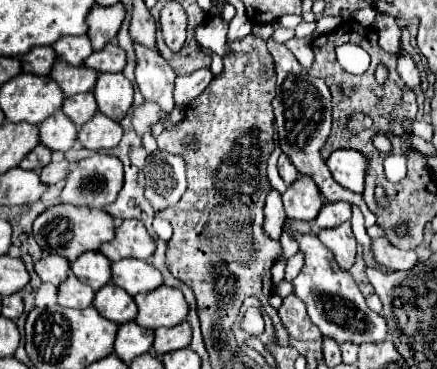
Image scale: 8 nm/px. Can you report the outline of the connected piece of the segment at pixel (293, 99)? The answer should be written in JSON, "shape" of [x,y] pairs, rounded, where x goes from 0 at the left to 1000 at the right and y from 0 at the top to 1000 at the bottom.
{"shape":[[[616,106],[611,111],[611,133],[629,165],[629,198],[634,198],[634,252],[625,268],[625,295],[629,295],[629,339],[634,339],[634,382],[643,409],[666,431],[666,442],[680,453],[680,463],[689,474],[703,474],[721,491],[721,501],[730,507],[735,539],[748,550],[767,550],[767,545],[794,545],[803,556],[817,556],[835,588],[840,615],[854,615],[863,604],[858,577],[844,572],[840,550],[831,545],[831,528],[803,523],[794,512],[785,512],[780,501],[771,501],[748,458],[748,447],[739,442],[730,409],[744,393],[753,360],[757,360],[757,252],[744,230],[739,214],[712,209],[675,160],[675,149],[643,117]]]}

